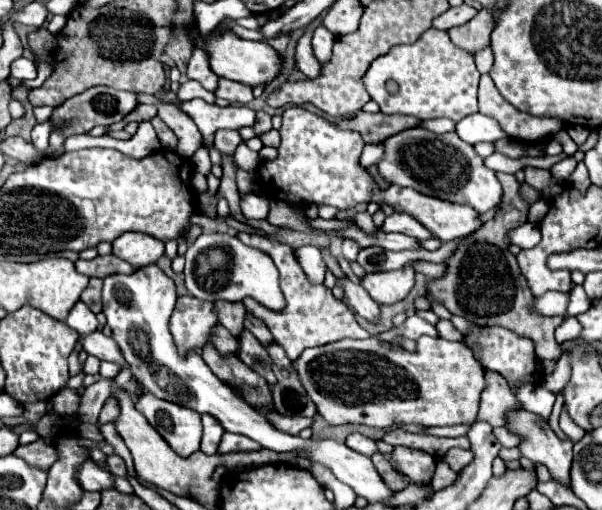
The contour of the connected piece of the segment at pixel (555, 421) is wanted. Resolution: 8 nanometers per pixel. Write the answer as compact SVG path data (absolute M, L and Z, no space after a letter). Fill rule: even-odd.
M556 394L556 402L554 402L552 414L550 414L550 418L548 418L548 424L550 424L550 428L552 428L558 438L567 440L567 436L559 426L560 410L562 410L562 406L564 406L564 398L562 398L562 394Z

